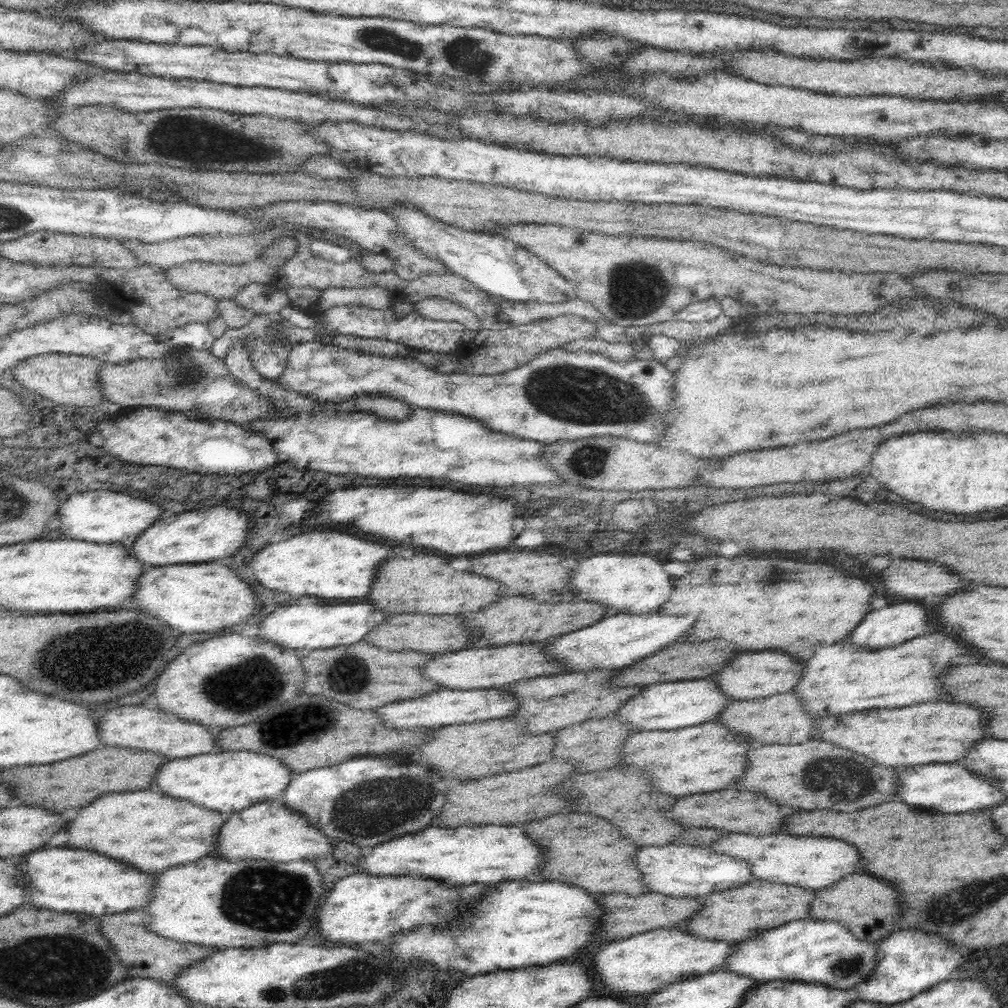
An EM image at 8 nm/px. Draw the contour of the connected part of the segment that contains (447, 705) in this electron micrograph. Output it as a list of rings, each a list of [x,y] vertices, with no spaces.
[[[496,689],[476,690],[432,690],[422,698],[398,699],[387,703],[376,710],[382,718],[382,725],[394,729],[432,729],[450,725],[463,725],[484,722],[485,720],[510,717],[512,710],[517,708],[517,702],[512,695]]]

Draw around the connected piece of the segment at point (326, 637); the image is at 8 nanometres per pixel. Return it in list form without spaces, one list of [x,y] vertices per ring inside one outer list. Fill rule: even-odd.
[[[368,600],[354,602],[308,602],[306,606],[280,606],[272,614],[268,614],[258,624],[258,636],[263,642],[278,644],[296,652],[314,651],[316,648],[344,647],[358,642],[368,634],[376,624],[384,620],[384,613],[376,610]],[[300,648],[300,650],[298,650]],[[306,648],[306,650],[302,650]],[[310,648],[310,650],[308,650]]]

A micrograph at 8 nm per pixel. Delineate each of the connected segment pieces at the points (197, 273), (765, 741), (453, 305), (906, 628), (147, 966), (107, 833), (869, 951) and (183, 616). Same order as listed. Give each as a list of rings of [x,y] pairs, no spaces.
[[[280,238],[273,242],[267,251],[259,259],[241,265],[225,265],[214,263],[203,263],[200,261],[184,263],[178,266],[165,269],[166,278],[170,284],[180,293],[187,291],[191,294],[202,292],[206,296],[221,300],[233,299],[247,284],[262,283],[271,284],[280,270],[295,257],[297,252],[296,240],[292,238]]]
[[[774,694],[758,699],[732,702],[725,706],[726,710],[718,712],[716,720],[722,722],[728,730],[741,734],[748,740],[754,740],[760,745],[796,745],[814,736],[814,718],[810,718],[798,701],[798,697],[788,694]]]
[[[442,298],[435,299],[422,300],[422,302],[416,304],[414,311],[428,320],[459,322],[466,329],[476,332],[482,330],[482,325],[478,317],[472,311],[468,310],[468,308],[456,302],[443,300]]]
[[[896,604],[896,606],[886,606],[882,610],[874,610],[864,614],[864,618],[858,622],[858,626],[852,630],[850,634],[850,644],[859,650],[878,651],[893,646],[898,646],[910,638],[916,638],[920,634],[926,632],[926,628],[930,626],[932,618],[926,612],[926,608],[918,606],[918,604]]]
[[[126,910],[110,914],[110,916],[98,916],[98,930],[102,930],[102,937],[110,942],[116,957],[120,963],[128,968],[126,972],[134,978],[148,978],[161,981],[168,985],[172,978],[184,968],[194,964],[200,958],[206,958],[214,952],[213,948],[191,945],[190,943],[174,942],[174,939],[167,939],[148,929],[150,917],[146,917],[144,911]]]
[[[151,788],[147,791],[138,790],[122,793],[106,793],[94,799],[94,804],[92,804],[92,806],[82,806],[82,808],[78,810],[78,816],[76,816],[74,820],[70,820],[70,824],[66,826],[66,830],[60,830],[60,832],[63,831],[67,837],[67,840],[62,847],[75,848],[80,851],[94,851],[94,853],[104,855],[104,857],[109,859],[112,858],[112,860],[116,860],[116,862],[128,864],[128,866],[132,866],[132,868],[136,868],[136,870],[140,870],[140,872],[146,872],[146,874],[158,874],[170,867],[180,866],[180,864],[194,862],[195,860],[198,860],[198,858],[209,856],[210,852],[214,850],[214,838],[218,838],[218,830],[222,828],[222,824],[224,823],[225,816],[223,814],[220,816],[220,814],[221,813],[219,812],[203,809],[188,801],[174,800],[174,798],[166,796],[160,789],[154,790]]]
[[[812,919],[790,921],[774,927],[746,942],[738,942],[732,956],[724,960],[720,970],[746,976],[758,982],[786,980],[814,982],[846,990],[862,982],[874,970],[876,944],[858,941],[846,927]]]
[[[216,564],[154,566],[144,570],[134,592],[138,606],[182,634],[214,632],[234,626],[258,610],[256,594],[230,568]]]

